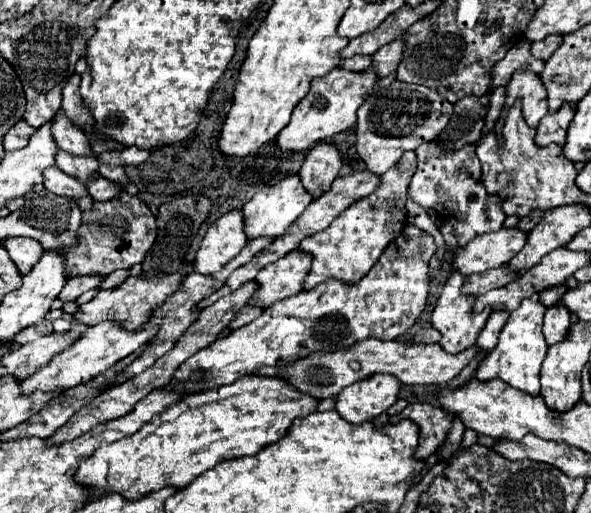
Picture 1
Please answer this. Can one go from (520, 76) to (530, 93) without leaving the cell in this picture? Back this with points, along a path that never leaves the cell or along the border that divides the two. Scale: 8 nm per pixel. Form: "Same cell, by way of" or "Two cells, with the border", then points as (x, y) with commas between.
Same cell, by way of (528, 84)

